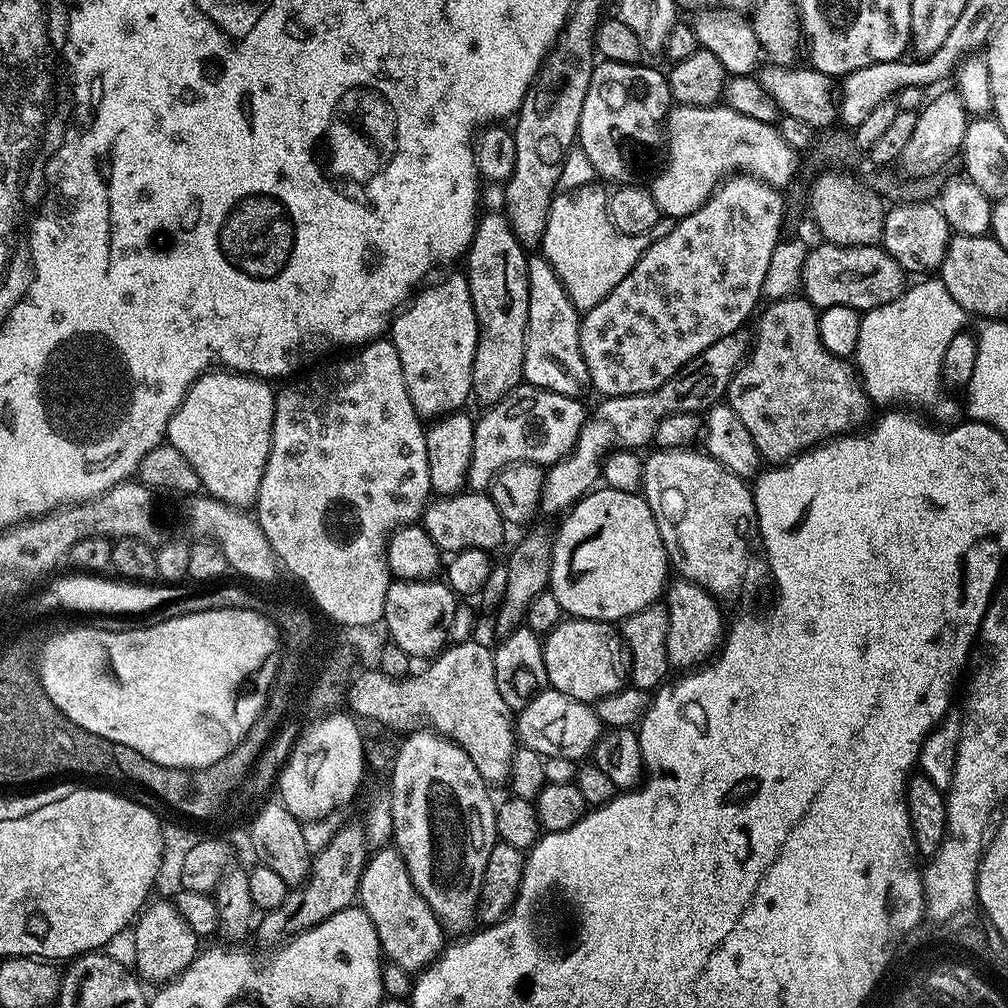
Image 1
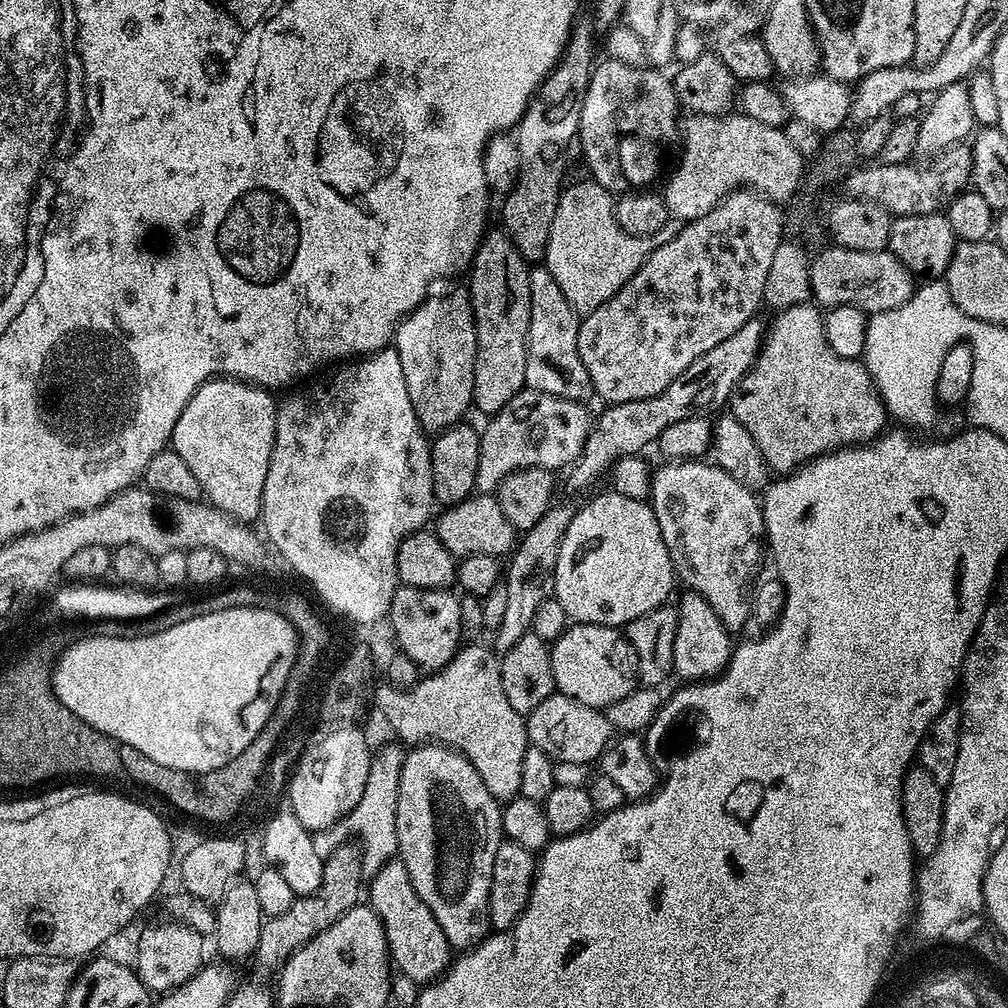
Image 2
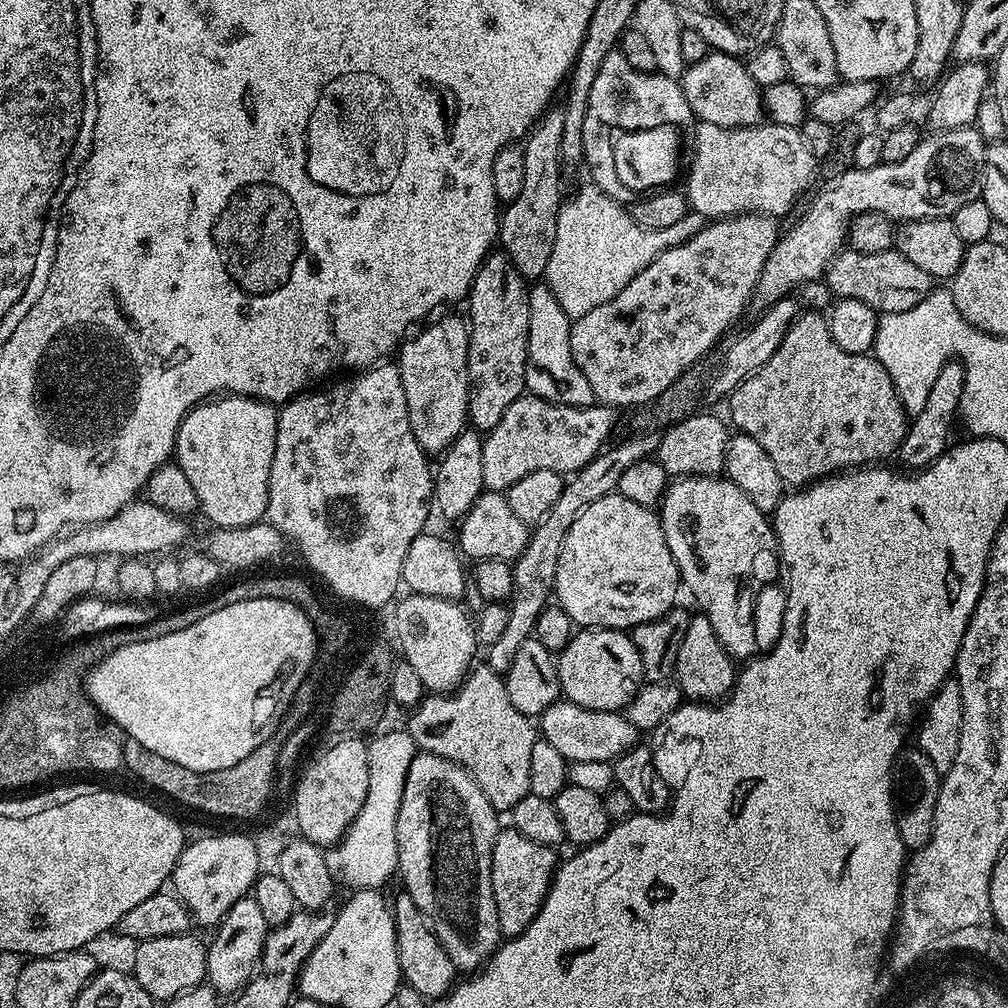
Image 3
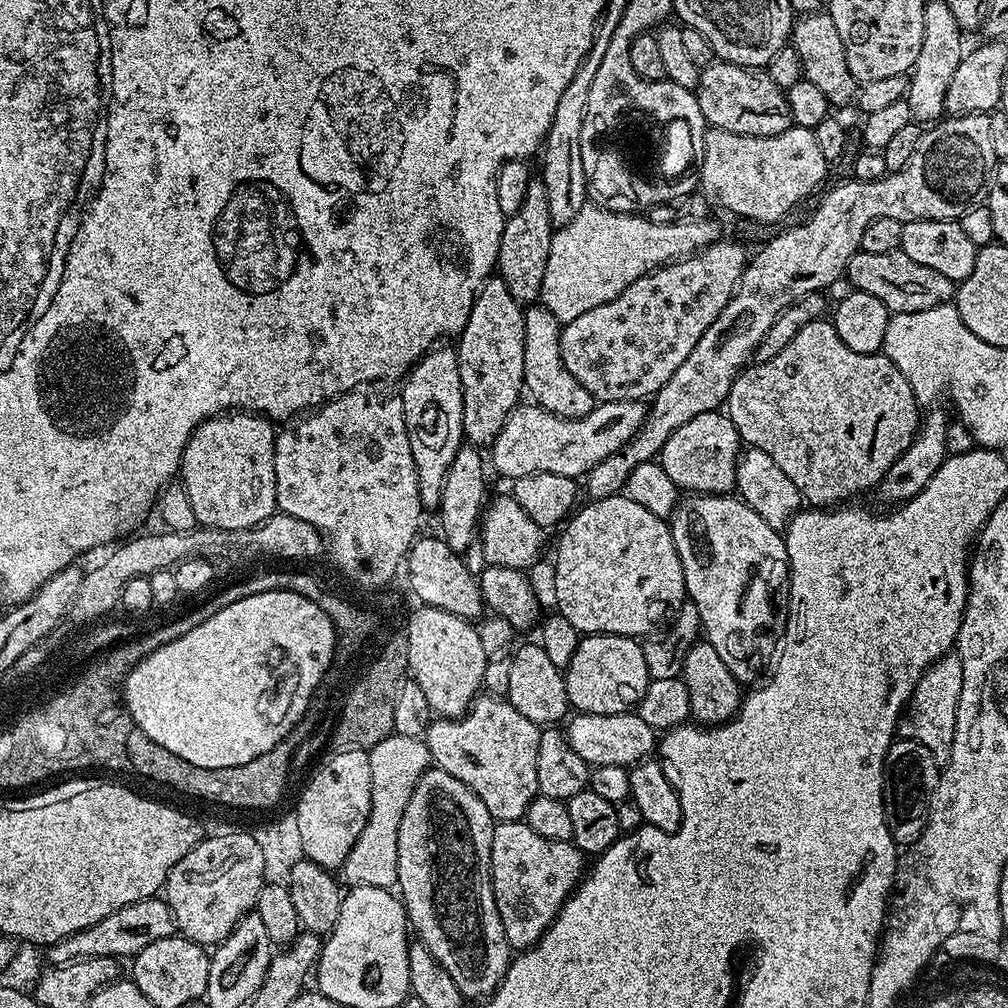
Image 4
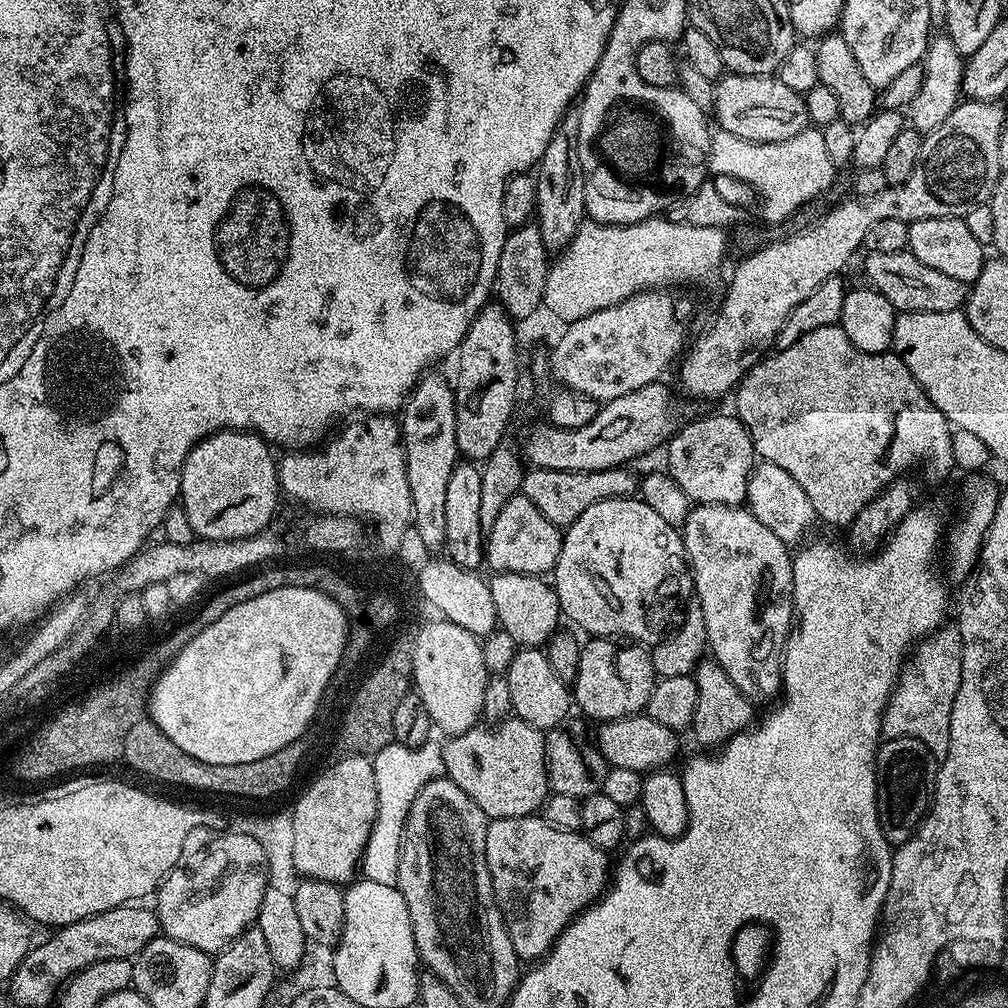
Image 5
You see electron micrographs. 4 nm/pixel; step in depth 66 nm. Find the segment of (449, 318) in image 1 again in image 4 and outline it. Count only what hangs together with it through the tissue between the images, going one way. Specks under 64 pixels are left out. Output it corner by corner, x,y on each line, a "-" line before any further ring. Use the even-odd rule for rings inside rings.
433,347
432,351
421,356
403,377
404,389
398,392
404,417
406,418
406,434
410,438
410,454
414,454
414,466
418,474
418,494
420,495
421,509
439,509
442,486
446,474
450,470
450,462
454,462
454,454
462,447
464,440
464,427
462,426
462,378
458,370
458,358
455,347

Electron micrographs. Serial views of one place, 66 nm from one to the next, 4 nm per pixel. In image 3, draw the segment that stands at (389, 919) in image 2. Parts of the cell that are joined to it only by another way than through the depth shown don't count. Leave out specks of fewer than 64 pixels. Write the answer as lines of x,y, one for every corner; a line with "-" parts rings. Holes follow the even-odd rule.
406,894
390,904
396,927
396,945
398,946
398,962
403,983
414,986
429,1001
441,999
454,987
458,973
454,962
450,962
450,954
442,950
438,938
433,934
432,927
426,922
424,915
414,906
414,902

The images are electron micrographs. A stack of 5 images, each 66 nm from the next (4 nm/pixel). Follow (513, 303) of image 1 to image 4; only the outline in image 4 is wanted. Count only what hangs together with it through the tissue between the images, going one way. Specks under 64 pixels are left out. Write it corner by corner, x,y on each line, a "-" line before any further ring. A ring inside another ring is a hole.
499,274
485,280
470,310
470,318
455,341
458,370
462,378
462,426
464,440
472,446
491,446
506,418
521,403
524,386
525,309
506,290

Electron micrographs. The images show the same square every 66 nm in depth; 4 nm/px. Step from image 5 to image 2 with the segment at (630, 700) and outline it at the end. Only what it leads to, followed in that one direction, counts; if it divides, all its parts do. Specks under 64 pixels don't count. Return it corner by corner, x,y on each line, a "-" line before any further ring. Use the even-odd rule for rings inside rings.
573,623
557,640
551,641
552,673
556,683
556,692
569,696
591,708
607,710
618,698
626,698
638,687
638,662
630,646
627,635
620,628
611,628
605,624

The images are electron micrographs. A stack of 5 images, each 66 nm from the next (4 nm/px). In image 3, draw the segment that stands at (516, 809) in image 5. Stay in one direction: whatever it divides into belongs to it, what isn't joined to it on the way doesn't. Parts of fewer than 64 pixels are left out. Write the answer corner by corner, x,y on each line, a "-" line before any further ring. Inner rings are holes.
477,663
460,683
460,687
451,694
425,695
409,716
412,717
406,724
406,731
415,740
417,749
462,765
470,778
478,782
478,790
486,794
486,802
490,802
497,813
511,813
512,808
522,802
522,798
530,795
530,754
534,750
538,732
529,717
514,710
510,694
506,694
504,676
490,670
488,663

